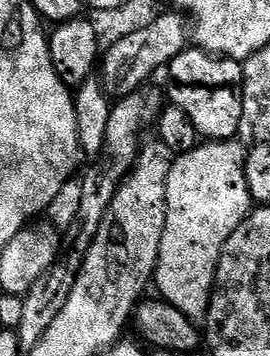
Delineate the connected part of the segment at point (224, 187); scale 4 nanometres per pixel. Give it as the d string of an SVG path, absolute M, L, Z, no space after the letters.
M239 140L231 141L208 141L200 143L195 149L186 154L177 156L172 163L172 170L168 176L166 183L166 227L162 231L162 243L158 251L158 263L156 264L156 276L154 278L154 289L157 289L159 296L163 300L169 301L174 307L178 307L178 311L182 311L182 315L193 319L203 319L208 316L208 305L212 302L212 291L216 287L216 272L218 271L218 263L222 255L222 247L226 243L226 239L230 239L230 235L234 235L234 231L238 231L238 227L247 218L248 214L254 208L252 192L248 189L248 180L244 174L244 158L246 149L243 144L239 145Z

